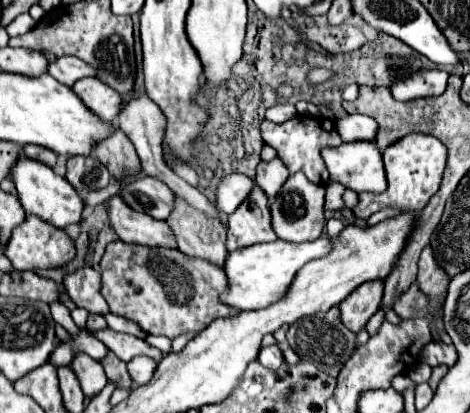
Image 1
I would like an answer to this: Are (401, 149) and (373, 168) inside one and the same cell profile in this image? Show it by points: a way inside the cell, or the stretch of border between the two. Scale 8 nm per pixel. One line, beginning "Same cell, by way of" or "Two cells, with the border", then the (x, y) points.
Two cells, with the border (357, 193), (380, 193), (386, 190), (387, 178), (385, 173), (385, 166), (383, 163), (383, 151)

